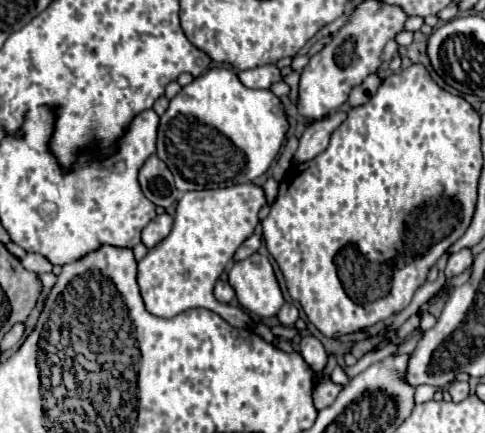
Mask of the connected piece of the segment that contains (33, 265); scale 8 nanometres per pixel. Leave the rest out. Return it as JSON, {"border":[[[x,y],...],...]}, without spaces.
{"border":[[[28,253],[22,259],[22,265],[34,273],[50,273],[52,271],[52,263],[44,255],[38,255],[38,253]]]}

